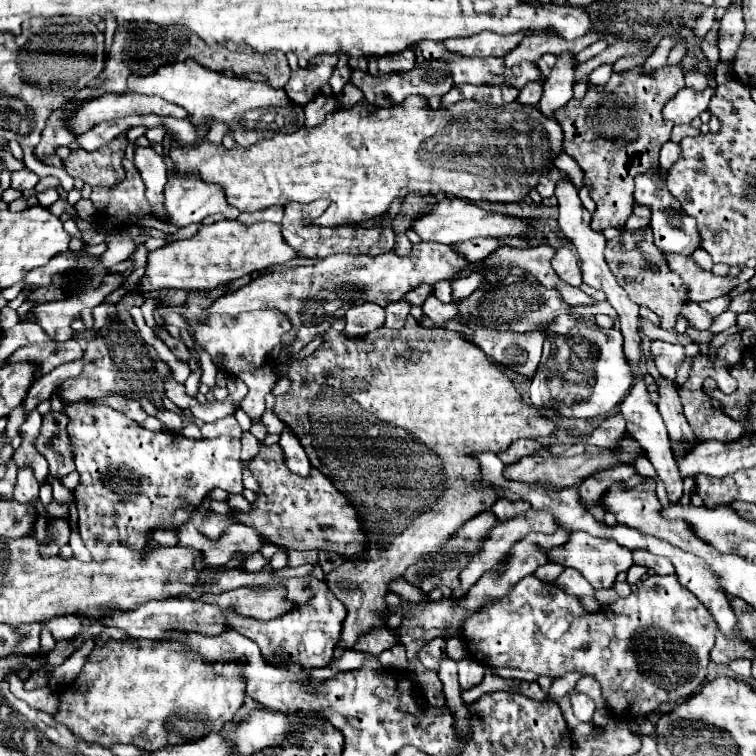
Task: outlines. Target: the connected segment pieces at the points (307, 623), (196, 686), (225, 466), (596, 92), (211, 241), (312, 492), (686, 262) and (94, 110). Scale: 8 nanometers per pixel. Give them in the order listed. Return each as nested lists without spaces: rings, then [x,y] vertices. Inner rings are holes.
[[[296,577],[296,579],[272,579],[270,585],[284,583],[288,591],[288,599],[296,601],[298,607],[292,609],[290,613],[270,619],[270,621],[256,621],[256,619],[246,619],[238,615],[236,611],[228,609],[224,611],[228,623],[232,629],[236,629],[240,635],[246,635],[254,643],[258,643],[262,655],[278,663],[280,659],[294,659],[302,663],[306,669],[314,667],[326,667],[332,663],[332,651],[336,649],[336,643],[340,643],[340,627],[346,617],[346,608],[328,589],[324,581],[312,579],[312,577]]]
[[[110,639],[108,659],[86,661],[80,675],[88,675],[88,683],[68,685],[60,693],[60,709],[56,721],[66,725],[76,737],[88,743],[100,743],[110,747],[114,743],[136,745],[146,751],[156,751],[166,745],[190,743],[202,739],[210,731],[222,731],[228,723],[236,721],[238,709],[244,705],[246,683],[244,683],[244,663],[224,663],[220,671],[212,663],[206,663],[186,651],[178,643],[152,643],[136,639]]]
[[[92,399],[64,407],[80,483],[74,489],[78,527],[84,545],[96,561],[106,557],[112,541],[142,549],[146,535],[156,527],[180,527],[190,521],[202,499],[216,487],[242,493],[240,439],[186,439],[174,431],[148,431]]]
[[[636,65],[630,71],[612,73],[606,85],[592,87],[582,99],[570,99],[560,111],[556,111],[556,121],[564,131],[564,151],[574,157],[574,161],[584,171],[584,185],[590,189],[590,197],[596,203],[596,213],[592,215],[592,229],[604,231],[606,227],[622,229],[632,215],[632,193],[634,193],[634,177],[658,167],[660,147],[670,139],[672,123],[662,117],[664,103],[676,95],[678,89],[684,87],[684,71],[680,65],[662,65],[660,69],[646,73],[642,65]]]
[[[218,221],[214,225],[200,225],[198,233],[186,241],[174,241],[148,253],[146,275],[140,279],[144,291],[168,291],[168,289],[214,289],[222,283],[240,279],[244,275],[266,273],[274,265],[286,263],[298,257],[298,253],[284,241],[280,225],[254,223],[244,225],[240,221]]]
[[[262,445],[260,453],[248,465],[260,489],[248,513],[234,513],[240,523],[252,525],[264,541],[284,549],[332,551],[346,559],[364,551],[366,535],[362,535],[360,531],[356,509],[342,493],[334,489],[330,479],[324,477],[318,469],[312,469],[310,477],[300,477],[292,473],[282,461],[280,445]]]
[[[666,255],[668,265],[672,271],[676,271],[684,283],[690,287],[688,291],[688,301],[694,303],[702,303],[702,301],[710,301],[716,297],[722,297],[726,293],[730,293],[732,289],[736,289],[738,285],[746,283],[752,279],[754,269],[744,267],[740,271],[738,277],[728,279],[728,277],[716,277],[712,271],[702,269],[692,257],[684,257],[684,255]]]
[[[104,95],[100,99],[92,99],[82,103],[82,107],[68,119],[72,131],[76,135],[82,135],[90,131],[94,125],[122,119],[130,115],[162,115],[162,117],[176,117],[186,119],[188,111],[160,99],[160,97],[144,97],[144,95]]]

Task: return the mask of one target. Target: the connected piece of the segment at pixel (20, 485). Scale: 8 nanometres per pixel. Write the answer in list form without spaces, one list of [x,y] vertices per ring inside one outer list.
[[[22,467],[18,469],[18,481],[16,481],[16,487],[14,487],[14,499],[20,501],[20,503],[36,503],[36,497],[38,497],[38,489],[40,489],[40,483],[36,481],[34,477],[34,471],[30,467]]]

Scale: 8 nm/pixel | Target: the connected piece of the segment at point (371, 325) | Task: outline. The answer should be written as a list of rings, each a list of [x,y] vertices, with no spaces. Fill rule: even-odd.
[[[364,303],[364,305],[354,305],[346,313],[346,327],[344,333],[347,337],[360,338],[366,333],[384,327],[384,309],[380,317],[380,309],[376,303]]]

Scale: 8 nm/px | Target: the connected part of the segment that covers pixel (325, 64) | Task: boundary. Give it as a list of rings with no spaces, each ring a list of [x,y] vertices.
[[[320,55],[320,59],[312,59],[306,69],[292,71],[290,81],[284,85],[284,91],[298,105],[310,103],[320,93],[320,87],[330,79],[336,63],[338,55]]]

